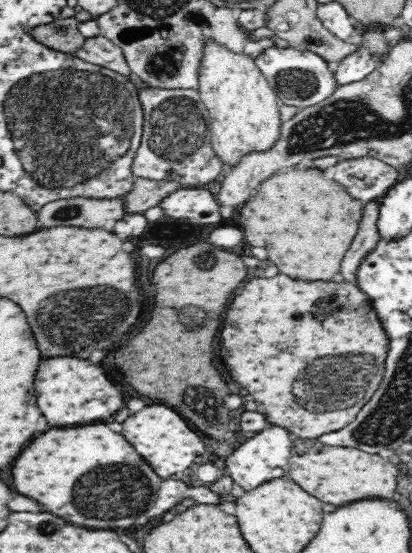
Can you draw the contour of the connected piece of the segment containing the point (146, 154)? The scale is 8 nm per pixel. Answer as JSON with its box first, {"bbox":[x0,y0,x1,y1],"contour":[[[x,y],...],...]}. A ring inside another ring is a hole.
{"bbox":[132,88,225,187],"contour":[[[146,88],[139,93],[139,99],[144,111],[144,130],[139,150],[136,151],[132,170],[137,178],[161,181],[163,179],[174,179],[183,187],[202,187],[217,182],[225,173],[224,163],[213,150],[210,140],[210,129],[207,108],[201,101],[201,96],[196,89],[159,89]]]}

